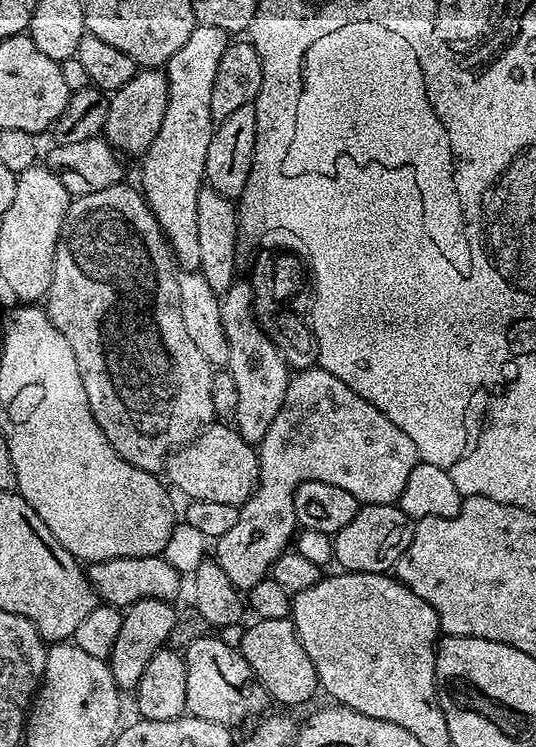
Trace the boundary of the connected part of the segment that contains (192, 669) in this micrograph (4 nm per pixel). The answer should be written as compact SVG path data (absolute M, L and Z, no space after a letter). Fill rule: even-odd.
M207 634L191 642L182 652L186 662L186 712L187 715L209 719L227 726L244 724L251 716L263 717L269 711L270 697L258 682L250 662L239 647L219 640L219 635Z

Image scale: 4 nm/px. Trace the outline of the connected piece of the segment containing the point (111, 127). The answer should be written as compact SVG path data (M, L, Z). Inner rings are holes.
M145 68L137 71L136 76L130 78L130 82L126 82L126 86L122 86L122 90L111 93L108 101L108 113L106 114L106 126L102 133L104 139L107 140L117 152L123 154L125 157L143 157L144 151L150 146L150 142L154 142L155 136L158 135L158 129L162 126L162 118L166 118L167 101L167 75L165 75L163 71L154 68Z

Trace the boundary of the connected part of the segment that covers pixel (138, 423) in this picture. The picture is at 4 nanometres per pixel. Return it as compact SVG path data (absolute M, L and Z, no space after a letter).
M128 182L110 186L106 190L98 190L98 194L86 194L75 197L68 205L68 213L62 222L62 230L56 247L54 258L54 274L50 282L50 290L46 297L46 311L54 322L58 334L70 342L70 350L74 350L74 362L78 362L78 374L82 374L82 387L86 389L86 402L90 402L90 410L94 414L94 422L106 434L110 446L118 450L126 462L138 466L138 470L146 470L157 474L165 471L168 457L176 449L188 444L204 431L209 424L217 419L214 402L210 399L210 382L212 381L213 365L202 358L198 346L186 334L186 326L182 323L182 302L178 294L178 265L172 258L172 249L168 247L162 230L144 201L143 191L139 187L131 188Z

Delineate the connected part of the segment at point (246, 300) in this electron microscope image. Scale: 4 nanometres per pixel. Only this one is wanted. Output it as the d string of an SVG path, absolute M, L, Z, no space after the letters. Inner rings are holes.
M247 279L233 280L230 288L223 292L220 313L230 346L226 371L234 378L234 386L238 386L238 410L234 427L247 444L256 446L262 438L266 438L266 430L270 430L270 422L274 422L286 398L290 369L274 342L270 342L270 338L256 321L252 285Z

